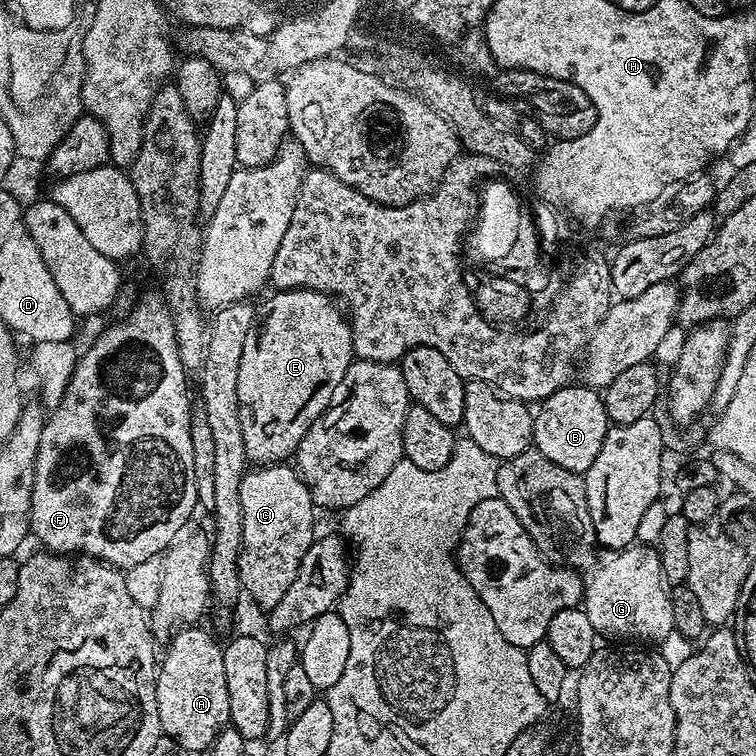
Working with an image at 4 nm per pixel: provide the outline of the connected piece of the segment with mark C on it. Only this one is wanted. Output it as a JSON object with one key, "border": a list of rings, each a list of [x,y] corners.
{"border":[[[284,462],[245,471],[240,493],[244,543],[240,551],[240,586],[249,601],[270,610],[282,602],[294,574],[298,574],[298,566],[314,539],[312,527],[317,513],[300,473]]]}

